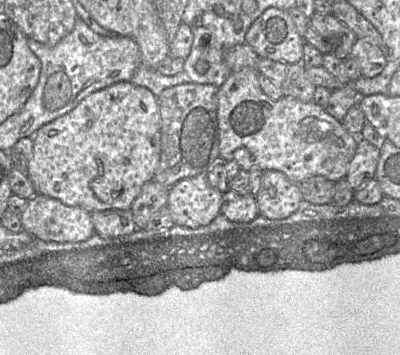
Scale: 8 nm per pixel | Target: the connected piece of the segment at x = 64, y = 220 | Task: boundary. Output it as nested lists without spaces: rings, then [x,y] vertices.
[[[38,193],[28,199],[20,221],[23,230],[44,241],[78,242],[94,233],[90,212]]]

